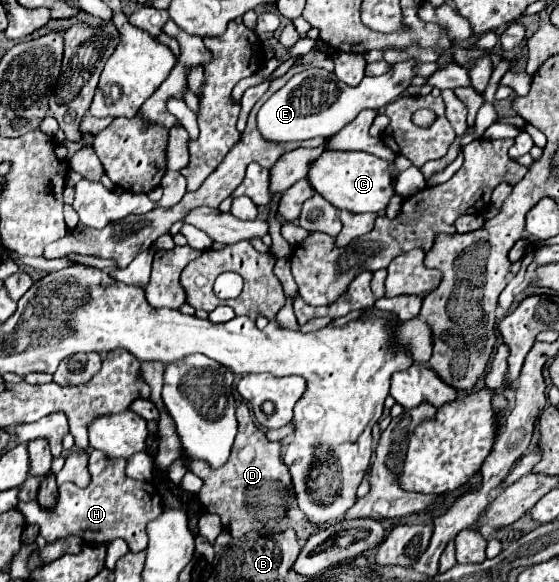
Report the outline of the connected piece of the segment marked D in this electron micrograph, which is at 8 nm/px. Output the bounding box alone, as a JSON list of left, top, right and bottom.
[188,403,294,539]

